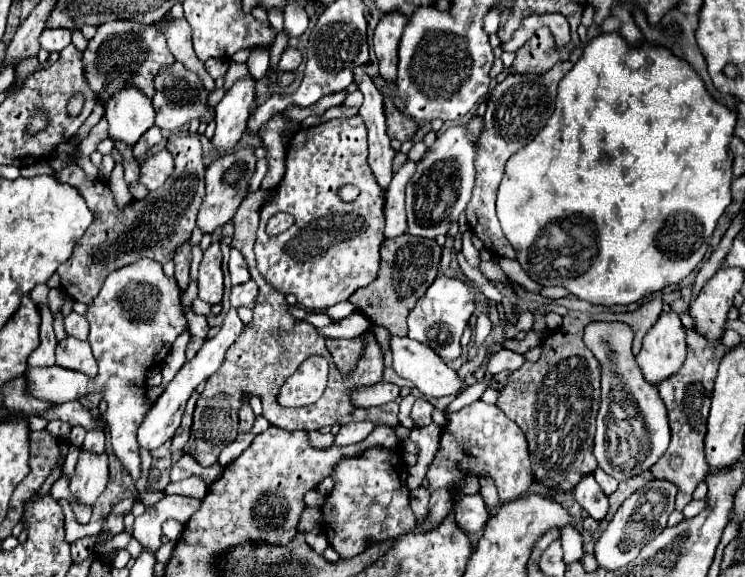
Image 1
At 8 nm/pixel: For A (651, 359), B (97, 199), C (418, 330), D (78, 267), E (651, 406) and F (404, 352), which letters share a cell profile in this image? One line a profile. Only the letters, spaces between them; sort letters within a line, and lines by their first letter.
A
B D
C
E
F

